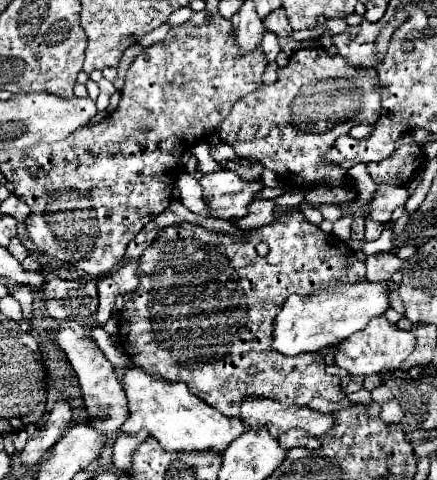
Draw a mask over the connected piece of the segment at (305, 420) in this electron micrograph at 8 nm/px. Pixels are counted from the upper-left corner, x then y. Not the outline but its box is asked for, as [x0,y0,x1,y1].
[241,397,335,439]

